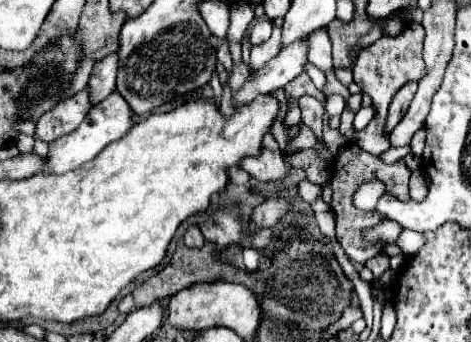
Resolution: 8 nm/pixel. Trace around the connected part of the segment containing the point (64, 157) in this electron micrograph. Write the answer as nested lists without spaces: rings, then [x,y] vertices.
[[[117,91],[111,93],[107,99],[103,99],[103,103],[97,103],[97,105],[91,107],[91,111],[87,113],[87,117],[83,119],[83,123],[81,123],[75,131],[71,131],[71,133],[67,133],[67,135],[63,135],[63,137],[59,137],[59,139],[55,139],[55,141],[49,143],[49,153],[47,153],[47,157],[45,157],[45,167],[41,169],[41,173],[61,175],[61,173],[73,171],[73,169],[81,167],[83,163],[91,161],[91,159],[97,157],[97,155],[99,155],[99,153],[101,153],[109,143],[121,139],[121,137],[131,129],[131,115],[133,115],[133,113],[131,113],[131,107],[127,105],[127,101],[125,101]]]

